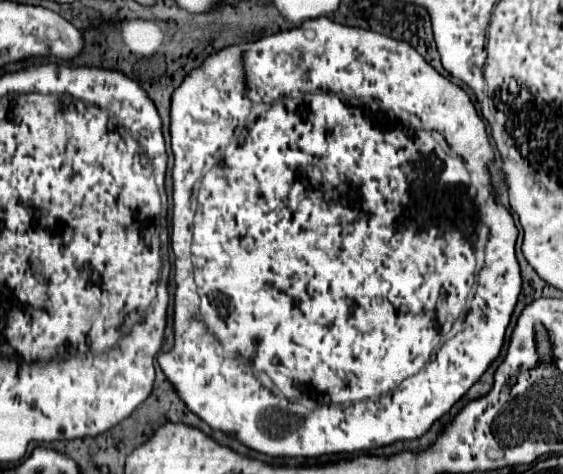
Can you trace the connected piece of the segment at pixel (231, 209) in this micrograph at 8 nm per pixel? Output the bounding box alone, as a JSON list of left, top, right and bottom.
[157,18,521,458]

